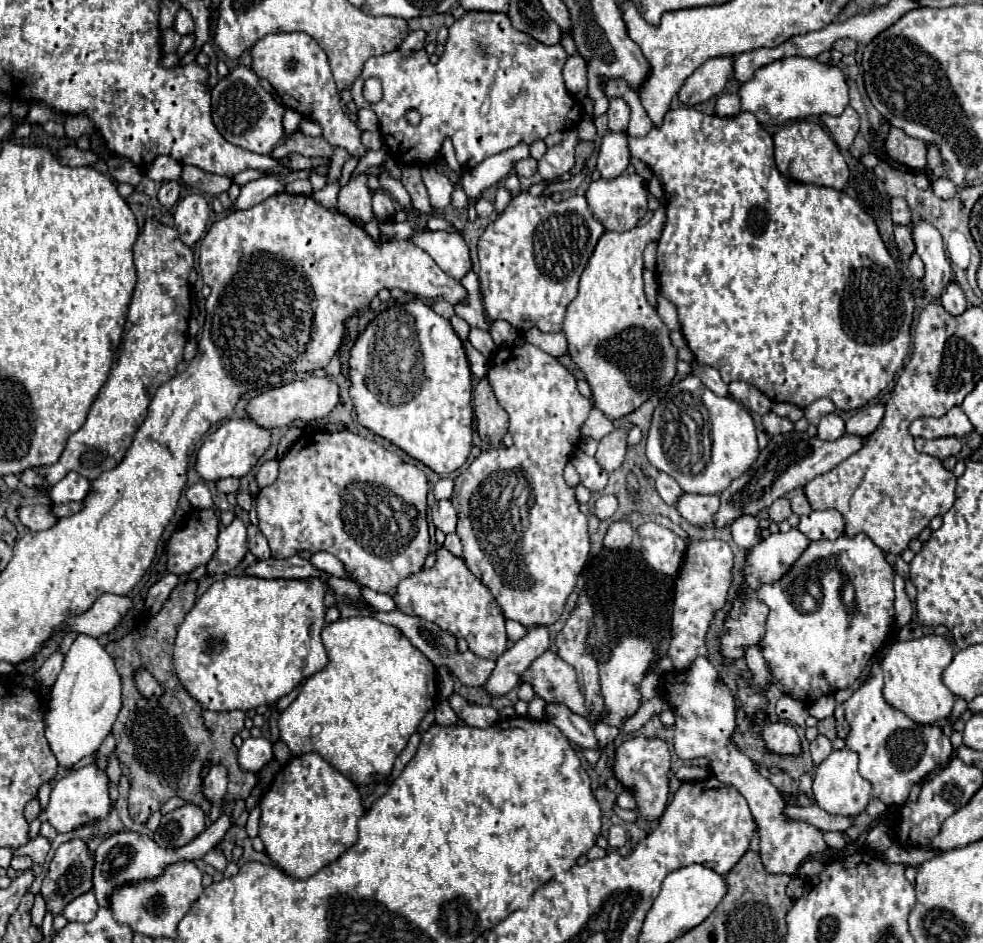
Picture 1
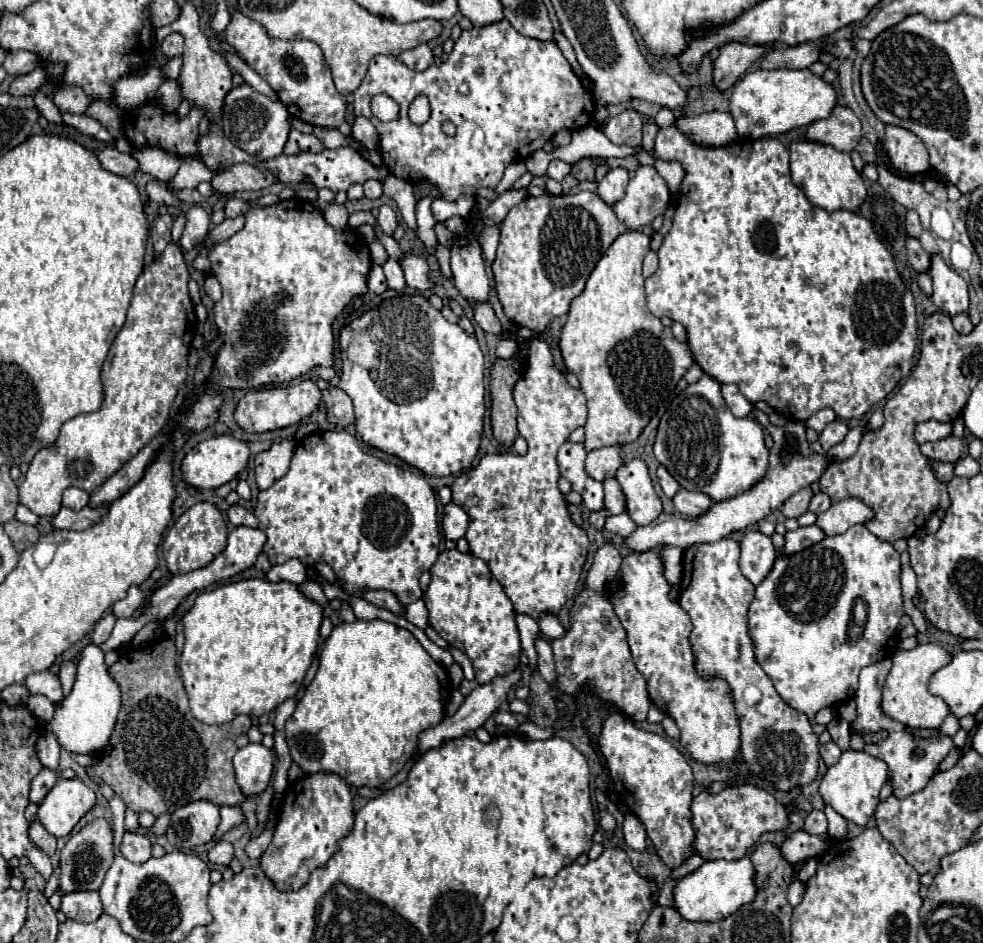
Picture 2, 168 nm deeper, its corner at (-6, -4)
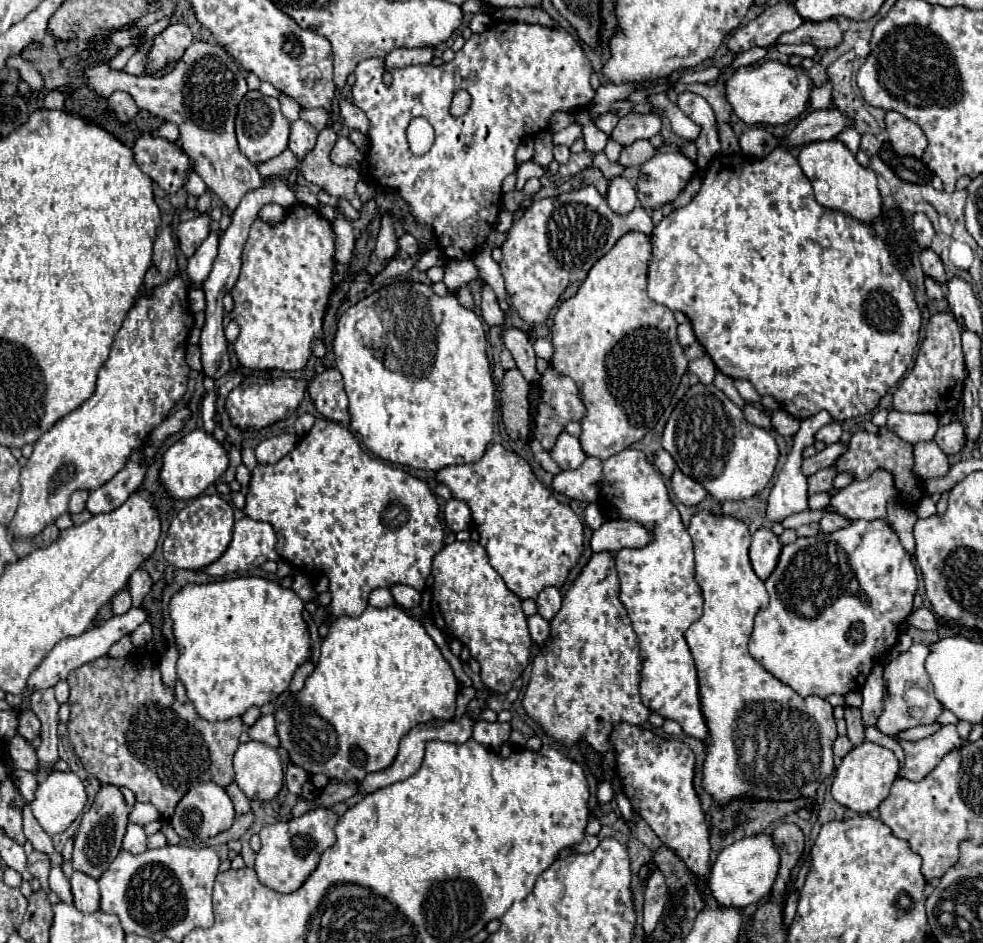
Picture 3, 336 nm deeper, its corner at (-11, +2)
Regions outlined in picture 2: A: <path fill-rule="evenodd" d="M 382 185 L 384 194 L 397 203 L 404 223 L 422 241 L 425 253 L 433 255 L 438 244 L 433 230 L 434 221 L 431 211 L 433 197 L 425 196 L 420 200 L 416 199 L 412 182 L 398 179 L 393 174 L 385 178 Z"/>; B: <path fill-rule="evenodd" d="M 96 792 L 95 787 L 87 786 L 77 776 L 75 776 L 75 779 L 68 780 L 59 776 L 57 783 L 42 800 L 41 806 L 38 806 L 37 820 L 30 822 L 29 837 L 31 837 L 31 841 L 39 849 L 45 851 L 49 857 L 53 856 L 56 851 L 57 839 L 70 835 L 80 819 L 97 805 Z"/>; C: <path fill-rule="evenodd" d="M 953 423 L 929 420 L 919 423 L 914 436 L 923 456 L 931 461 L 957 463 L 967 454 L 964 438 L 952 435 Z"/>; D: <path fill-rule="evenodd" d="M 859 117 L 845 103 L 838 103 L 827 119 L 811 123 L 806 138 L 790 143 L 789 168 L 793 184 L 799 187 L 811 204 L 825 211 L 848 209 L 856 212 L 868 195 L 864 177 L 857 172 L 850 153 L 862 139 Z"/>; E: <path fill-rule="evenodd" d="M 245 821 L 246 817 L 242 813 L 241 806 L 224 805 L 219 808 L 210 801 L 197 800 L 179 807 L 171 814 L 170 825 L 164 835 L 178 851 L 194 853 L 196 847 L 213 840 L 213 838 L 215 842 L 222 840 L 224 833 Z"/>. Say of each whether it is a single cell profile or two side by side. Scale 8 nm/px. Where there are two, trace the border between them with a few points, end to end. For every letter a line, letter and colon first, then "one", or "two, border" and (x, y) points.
A: two, border (418, 200), (414, 210), (417, 225), (416, 233)
B: two, border (37, 819), (50, 834), (58, 837)
C: two, border (951, 435), (939, 440), (923, 442), (920, 445)
D: two, border (806, 137), (808, 140), (832, 144), (838, 150), (849, 153)
E: two, border (220, 808), (220, 820), (214, 832), (214, 837)

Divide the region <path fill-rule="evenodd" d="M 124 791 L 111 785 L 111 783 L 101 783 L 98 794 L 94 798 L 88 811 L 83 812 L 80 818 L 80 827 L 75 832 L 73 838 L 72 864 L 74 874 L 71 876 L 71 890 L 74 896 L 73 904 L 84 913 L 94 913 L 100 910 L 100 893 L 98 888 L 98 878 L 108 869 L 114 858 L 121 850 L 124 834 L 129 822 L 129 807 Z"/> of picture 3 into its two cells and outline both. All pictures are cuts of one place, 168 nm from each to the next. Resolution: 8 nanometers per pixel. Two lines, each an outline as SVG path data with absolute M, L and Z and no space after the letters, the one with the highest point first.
M101 783L92 805L88 811L81 814L80 827L78 827L75 838L73 838L74 846L71 858L73 869L82 871L82 873L86 873L86 875L97 880L108 869L114 858L118 856L127 830L129 807L125 801L127 795L126 793L122 795L122 793L124 791L117 785Z
M74 870L71 876L71 890L74 896L73 904L84 913L94 913L100 910L100 893L98 881L82 871Z

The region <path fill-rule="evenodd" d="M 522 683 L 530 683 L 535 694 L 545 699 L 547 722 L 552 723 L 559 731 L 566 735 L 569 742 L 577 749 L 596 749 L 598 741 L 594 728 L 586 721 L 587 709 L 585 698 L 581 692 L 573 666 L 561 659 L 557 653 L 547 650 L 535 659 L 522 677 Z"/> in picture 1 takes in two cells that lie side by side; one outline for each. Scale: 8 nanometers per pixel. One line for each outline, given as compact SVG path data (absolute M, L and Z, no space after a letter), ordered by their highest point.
M547 650L535 659L522 677L522 683L530 683L535 694L545 702L557 702L587 718L585 698L581 692L573 666L557 653Z
M547 702L547 722L552 723L559 731L566 735L569 742L577 749L596 749L598 741L594 728L586 721L586 717L577 715L561 703Z

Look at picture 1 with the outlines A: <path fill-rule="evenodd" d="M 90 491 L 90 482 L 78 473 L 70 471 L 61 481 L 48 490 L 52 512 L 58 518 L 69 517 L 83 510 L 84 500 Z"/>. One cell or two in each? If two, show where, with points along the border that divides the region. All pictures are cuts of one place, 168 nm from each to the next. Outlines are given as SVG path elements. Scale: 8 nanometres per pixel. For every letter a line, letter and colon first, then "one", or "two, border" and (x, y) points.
A: two, border (83, 500), (68, 502), (53, 504)

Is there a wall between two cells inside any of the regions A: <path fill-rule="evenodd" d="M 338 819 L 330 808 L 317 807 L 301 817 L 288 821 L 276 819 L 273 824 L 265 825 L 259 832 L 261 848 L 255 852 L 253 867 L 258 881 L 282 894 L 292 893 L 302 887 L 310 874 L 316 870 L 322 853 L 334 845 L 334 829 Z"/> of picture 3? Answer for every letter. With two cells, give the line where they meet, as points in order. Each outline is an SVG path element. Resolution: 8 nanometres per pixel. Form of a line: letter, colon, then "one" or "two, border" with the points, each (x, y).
A: one

